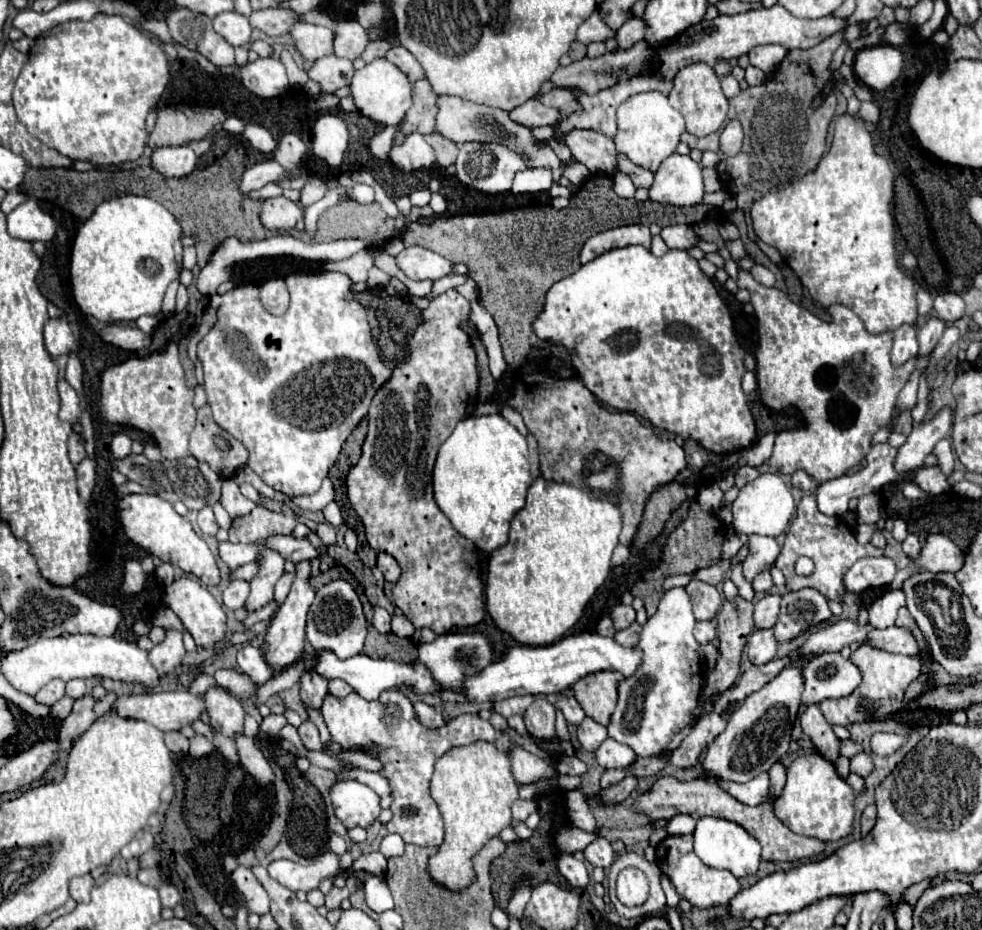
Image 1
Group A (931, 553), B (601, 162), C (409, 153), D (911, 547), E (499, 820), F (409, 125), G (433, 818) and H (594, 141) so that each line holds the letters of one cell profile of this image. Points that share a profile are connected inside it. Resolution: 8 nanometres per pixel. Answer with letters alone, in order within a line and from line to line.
A
B H
C
D
E
F
G

